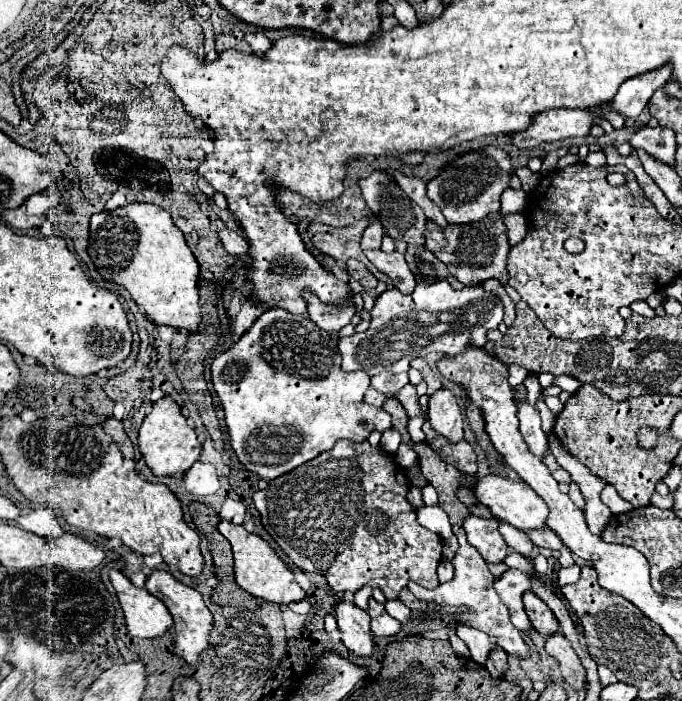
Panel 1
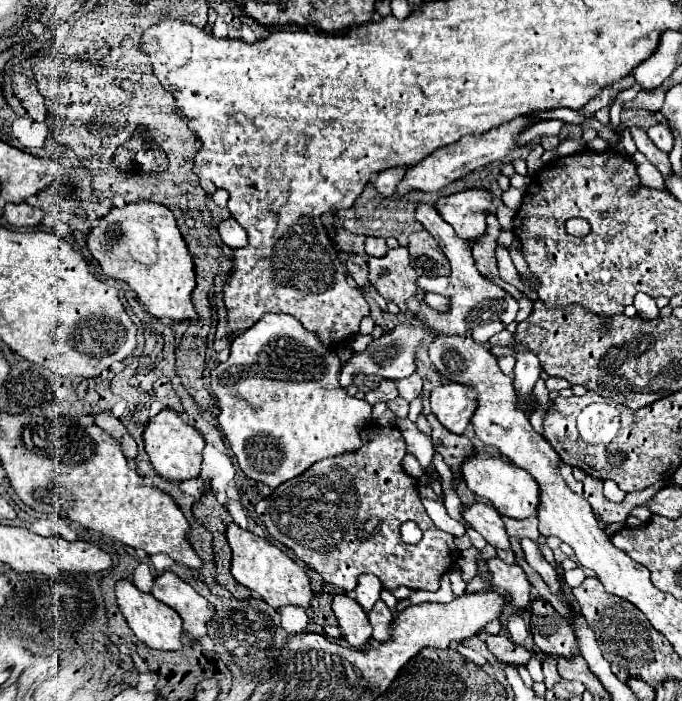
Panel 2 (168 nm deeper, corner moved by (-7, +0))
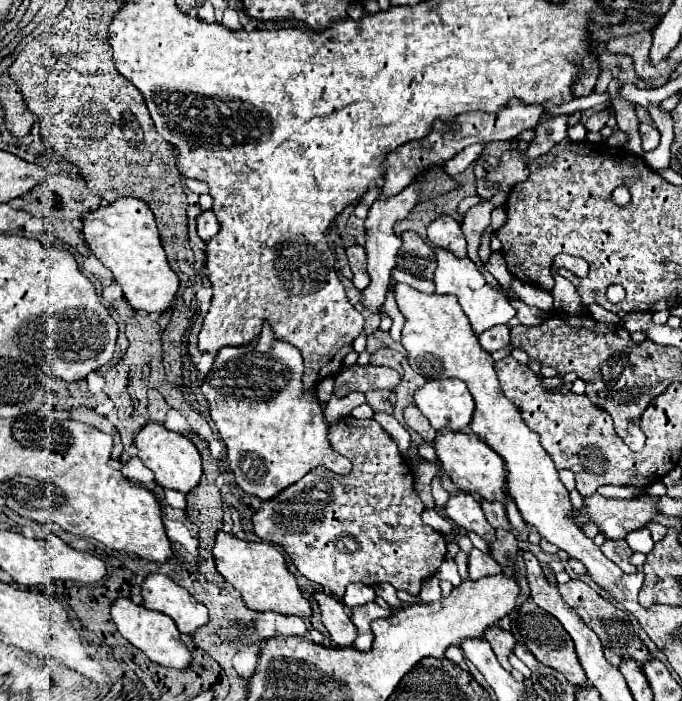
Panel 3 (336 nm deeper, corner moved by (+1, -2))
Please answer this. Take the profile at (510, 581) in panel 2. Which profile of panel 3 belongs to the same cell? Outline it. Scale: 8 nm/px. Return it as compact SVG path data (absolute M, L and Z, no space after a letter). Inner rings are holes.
M474 548L468 556L468 572L470 572L470 580L478 580L478 578L484 578L484 576L502 574L504 570L490 554L484 554L484 552Z

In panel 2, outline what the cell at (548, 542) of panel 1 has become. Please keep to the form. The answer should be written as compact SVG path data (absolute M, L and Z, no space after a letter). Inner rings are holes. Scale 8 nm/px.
M502 516L504 526L508 536L516 536L516 538L530 538L530 540L538 540L540 532L538 532L538 520L534 518L526 518L526 520L514 520L514 518L506 518Z

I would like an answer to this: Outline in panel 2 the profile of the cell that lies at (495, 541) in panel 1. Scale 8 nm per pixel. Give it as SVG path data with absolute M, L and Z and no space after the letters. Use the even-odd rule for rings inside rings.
M484 502L468 504L462 512L462 518L466 520L468 526L478 530L488 544L492 544L494 548L510 550L504 522L502 522L500 514L496 512L496 508L492 508L490 504L484 504Z

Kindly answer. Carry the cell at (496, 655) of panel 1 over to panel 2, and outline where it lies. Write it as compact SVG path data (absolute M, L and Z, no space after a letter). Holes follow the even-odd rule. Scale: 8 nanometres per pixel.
M498 634L498 636L488 636L486 638L486 646L488 650L504 664L512 664L512 666L520 666L520 664L526 664L532 654L520 646L520 644L514 644L506 634Z

